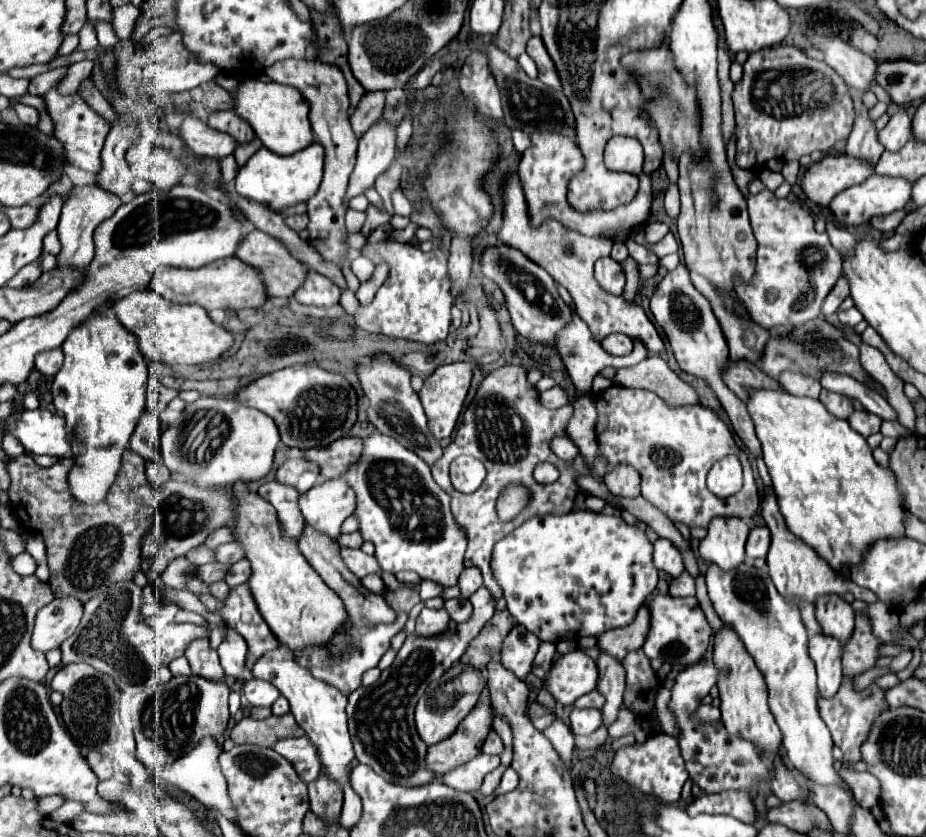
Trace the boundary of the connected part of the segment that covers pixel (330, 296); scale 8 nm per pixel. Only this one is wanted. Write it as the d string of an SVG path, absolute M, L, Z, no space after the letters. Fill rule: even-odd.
M313 270L313 274L309 274L309 278L305 278L305 286L301 286L301 290L297 290L297 294L293 294L293 296L301 304L333 306L333 304L339 304L339 294L341 294L341 290L337 290L337 286L333 286L333 282L329 282L329 278L325 278L323 274L317 274Z

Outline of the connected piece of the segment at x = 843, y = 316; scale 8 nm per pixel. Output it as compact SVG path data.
M853 306L853 308L849 308L849 310L839 310L839 312L837 312L837 318L839 318L839 322L841 322L843 326L853 328L853 326L857 326L857 324L863 320L863 314Z

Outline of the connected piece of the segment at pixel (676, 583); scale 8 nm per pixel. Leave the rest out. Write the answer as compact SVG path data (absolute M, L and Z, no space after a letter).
M687 570L677 580L671 580L669 596L695 596L695 580Z

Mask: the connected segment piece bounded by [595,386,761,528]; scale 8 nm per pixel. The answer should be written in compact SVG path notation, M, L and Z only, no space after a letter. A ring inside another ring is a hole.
M623 386L607 388L597 396L595 404L599 412L595 424L599 454L603 454L609 462L609 470L619 462L635 466L641 474L641 496L655 504L673 522L683 522L689 528L707 528L715 516L753 518L761 498L751 464L747 454L737 446L729 426L711 408L671 408L649 390L633 390ZM729 454L735 454L740 459L745 482L737 494L721 500L707 490L705 478L713 462Z

